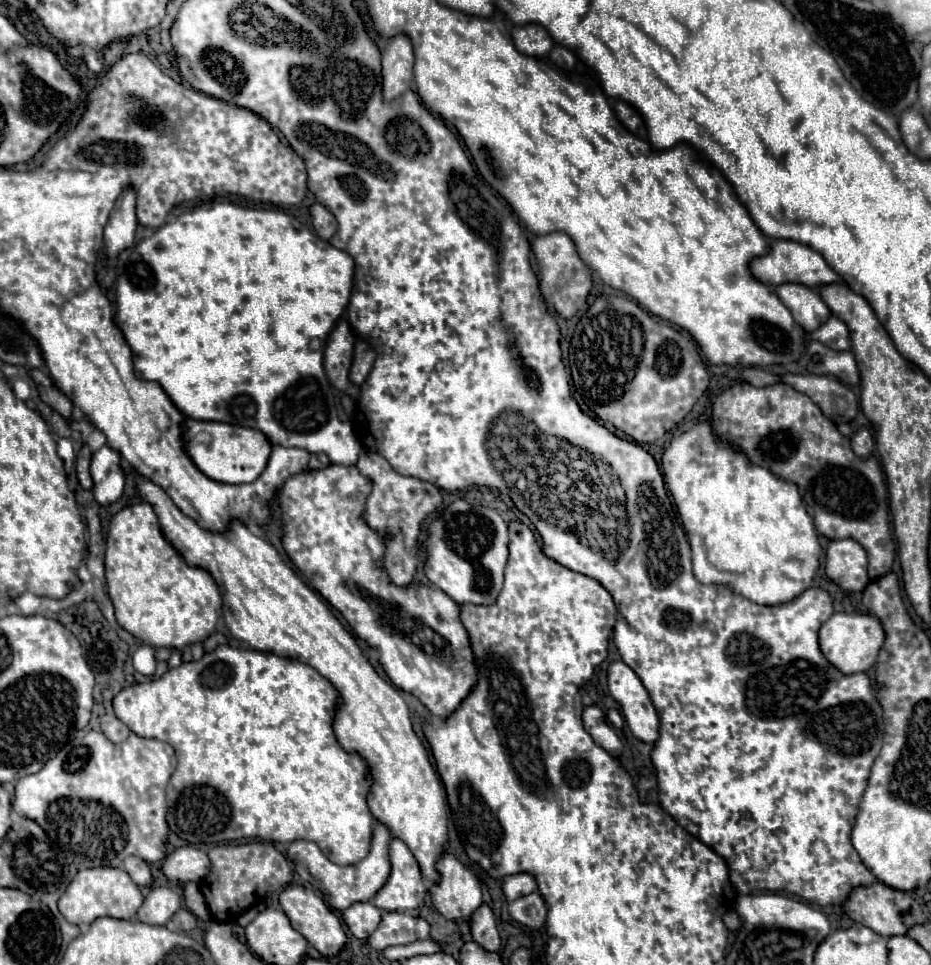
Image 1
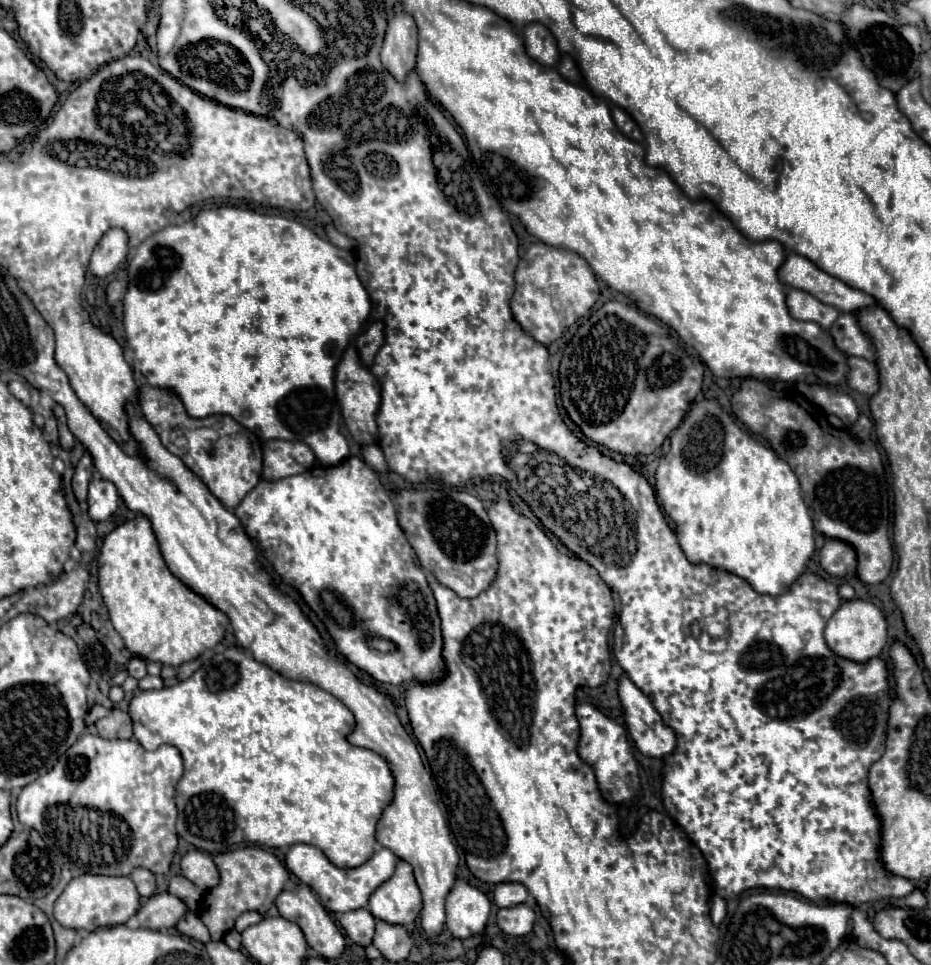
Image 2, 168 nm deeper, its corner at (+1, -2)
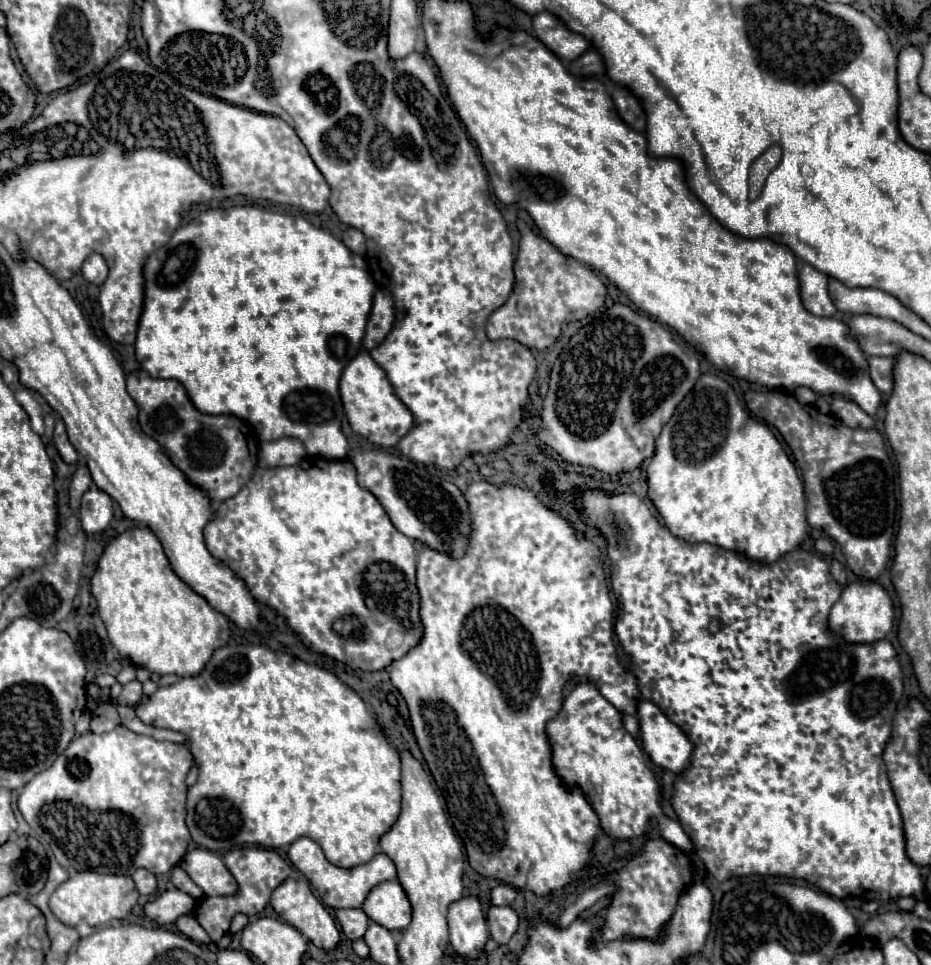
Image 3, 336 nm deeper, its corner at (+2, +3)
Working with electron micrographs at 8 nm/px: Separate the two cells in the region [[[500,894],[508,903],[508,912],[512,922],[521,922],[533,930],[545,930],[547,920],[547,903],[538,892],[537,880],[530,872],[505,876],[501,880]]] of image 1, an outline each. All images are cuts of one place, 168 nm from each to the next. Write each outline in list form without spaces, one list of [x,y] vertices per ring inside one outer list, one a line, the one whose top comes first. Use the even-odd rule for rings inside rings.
[[[518,872],[518,874],[505,876],[501,883],[500,894],[505,894],[502,898],[507,902],[538,891],[537,880],[530,872]]]
[[[538,891],[516,898],[508,903],[508,912],[512,922],[521,922],[533,930],[545,930],[547,920],[547,903]]]

